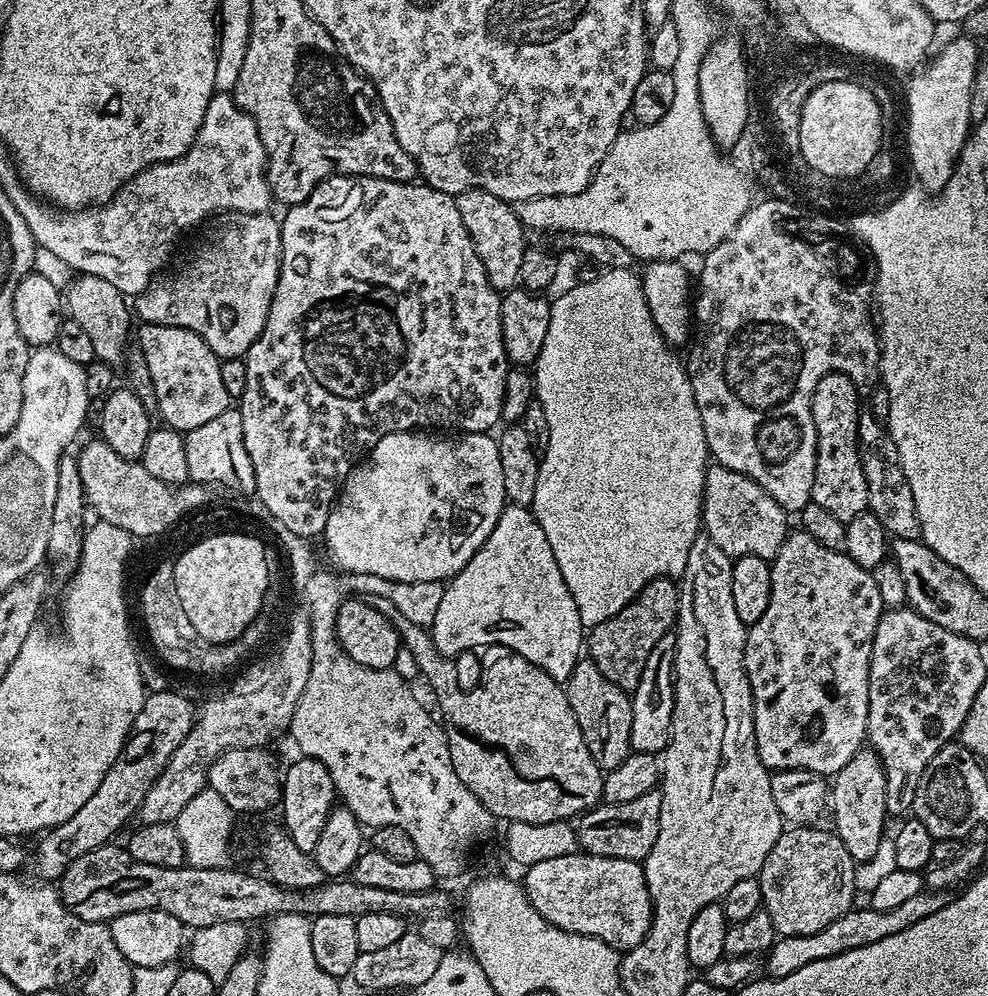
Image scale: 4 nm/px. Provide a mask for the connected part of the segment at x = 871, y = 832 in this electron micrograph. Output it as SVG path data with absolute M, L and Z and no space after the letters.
M861 747L860 751L854 754L854 758L850 758L850 762L846 762L846 766L842 766L842 770L835 773L830 784L830 812L831 808L833 824L831 827L842 842L842 846L850 850L850 858L857 862L874 858L878 846L886 839L884 820L887 821L889 815L886 810L886 774L878 754L873 752L871 747Z

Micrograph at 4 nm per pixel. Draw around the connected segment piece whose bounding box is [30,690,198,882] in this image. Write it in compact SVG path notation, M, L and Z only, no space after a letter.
M167 690L164 692L149 691L144 697L142 710L138 710L138 718L134 718L134 726L128 732L128 741L124 743L120 756L110 766L106 778L102 778L102 786L90 794L90 799L74 814L74 818L66 818L57 828L49 828L39 837L40 845L36 848L36 857L31 857L30 868L37 881L56 882L61 874L74 862L74 858L82 858L82 854L90 854L98 846L109 843L112 836L132 815L139 813L144 804L150 786L162 774L168 760L182 746L186 734L190 734L193 722L196 721L197 705L192 705L180 692Z

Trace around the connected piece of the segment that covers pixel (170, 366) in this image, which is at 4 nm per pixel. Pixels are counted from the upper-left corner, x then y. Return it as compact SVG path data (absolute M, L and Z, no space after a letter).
M141 323L138 349L145 356L154 380L160 407L159 419L169 428L186 434L218 418L230 406L226 386L222 386L221 359L196 333L178 326Z

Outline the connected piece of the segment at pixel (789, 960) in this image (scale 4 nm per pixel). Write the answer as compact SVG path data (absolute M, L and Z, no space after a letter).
M925 890L914 894L914 898L900 903L899 906L893 906L890 910L874 910L871 906L853 907L851 912L842 914L842 918L834 918L830 926L818 930L818 934L781 936L766 953L767 975L775 978L794 974L794 970L802 970L802 966L810 966L810 962L818 962L822 958L834 958L846 950L858 950L858 946L870 946L870 942L882 942L882 938L890 938L890 934L910 930L910 926L922 922L922 918L930 914L938 914L938 910L942 910L942 906L946 906L949 899L948 892Z

